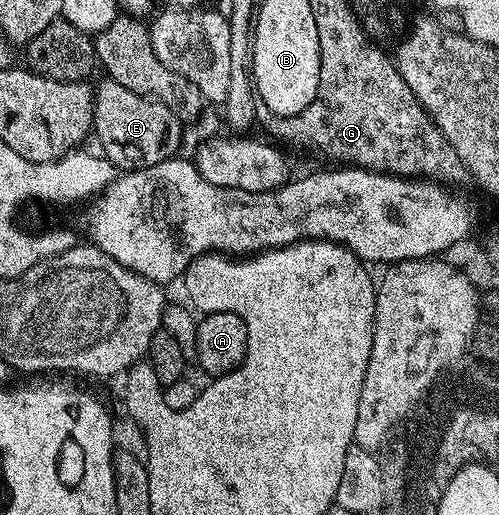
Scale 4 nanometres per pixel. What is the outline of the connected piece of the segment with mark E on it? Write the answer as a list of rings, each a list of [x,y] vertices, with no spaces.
[[[102,79],[96,82],[93,94],[93,133],[101,144],[100,152],[110,166],[118,165],[118,170],[132,171],[155,167],[155,163],[163,163],[168,157],[178,156],[181,145],[181,129],[183,123],[161,101],[152,101],[149,97],[141,97],[135,91],[127,91],[119,83]]]

